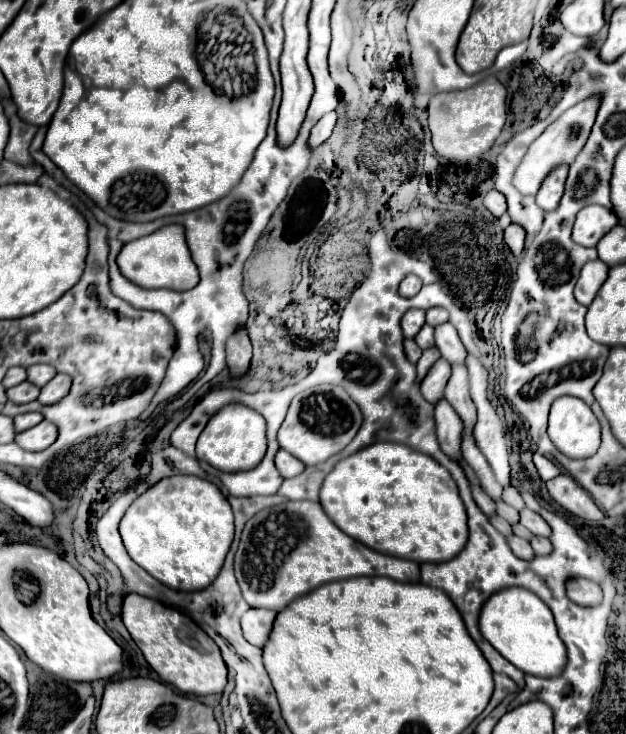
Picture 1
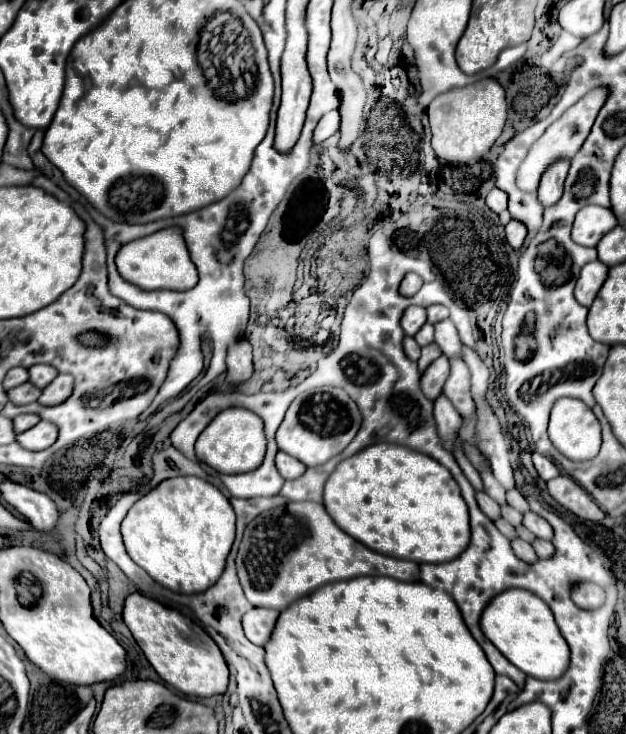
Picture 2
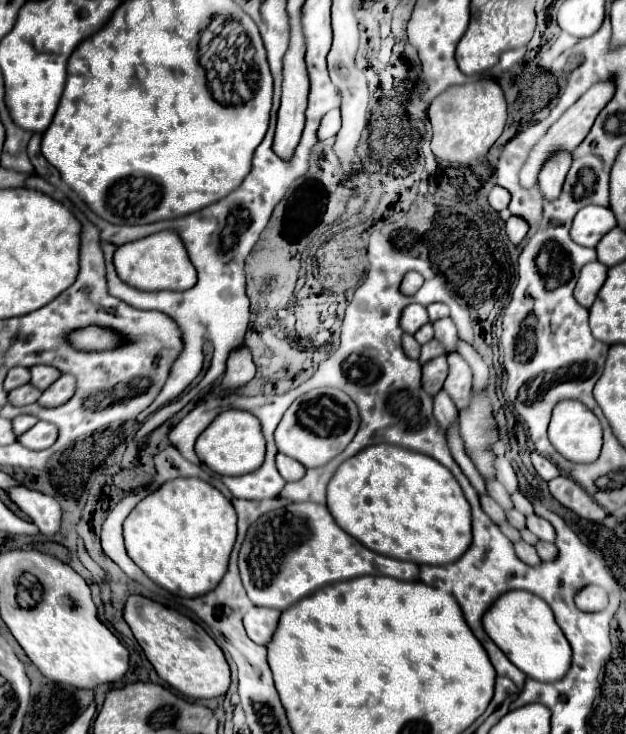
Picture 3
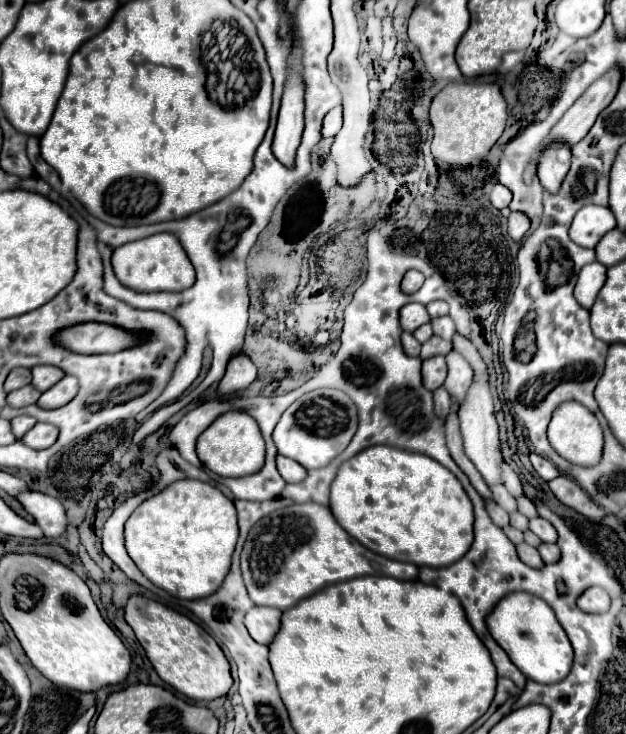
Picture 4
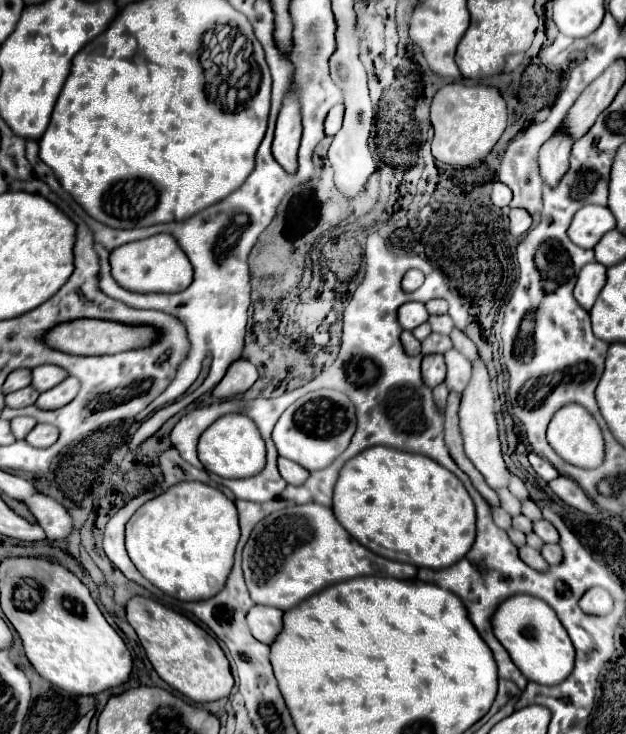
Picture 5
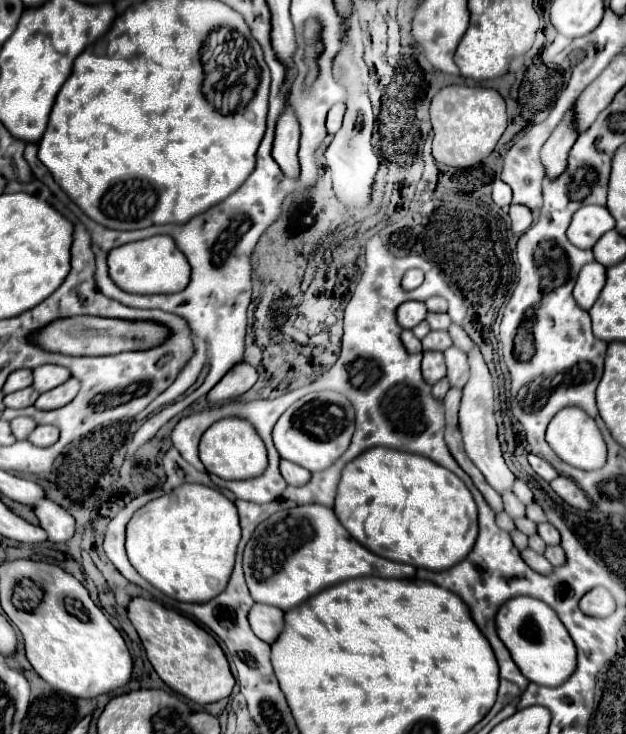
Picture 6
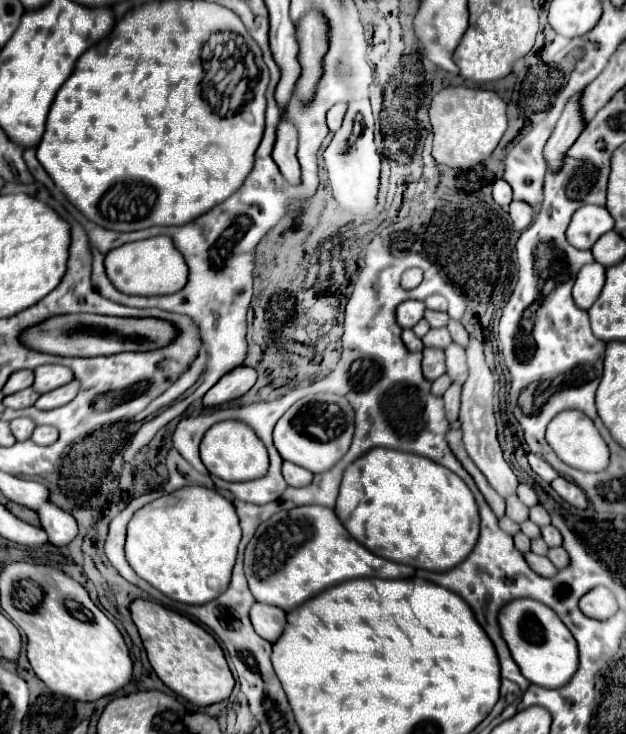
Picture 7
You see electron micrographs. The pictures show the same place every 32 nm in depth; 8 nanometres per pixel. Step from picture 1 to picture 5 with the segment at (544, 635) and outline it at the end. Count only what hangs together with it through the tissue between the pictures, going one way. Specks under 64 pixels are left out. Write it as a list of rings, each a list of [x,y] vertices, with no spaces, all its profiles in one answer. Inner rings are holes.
[[[528,594],[510,596],[498,606],[492,618],[492,626],[496,638],[508,650],[512,662],[520,668],[520,672],[524,672],[530,682],[556,686],[572,674],[576,656],[574,644],[566,634],[566,628],[560,624],[556,612],[544,600],[532,598]]]

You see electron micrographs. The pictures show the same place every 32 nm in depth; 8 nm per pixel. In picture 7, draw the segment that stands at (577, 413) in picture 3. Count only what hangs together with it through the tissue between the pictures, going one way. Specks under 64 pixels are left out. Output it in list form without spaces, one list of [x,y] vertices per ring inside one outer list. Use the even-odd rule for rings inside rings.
[[[568,410],[568,412],[560,412],[546,430],[546,440],[552,446],[552,450],[556,452],[556,456],[566,462],[572,468],[578,468],[582,472],[602,472],[608,468],[610,462],[610,450],[606,446],[606,442],[602,440],[602,436],[598,434],[598,430],[594,428],[592,420],[588,416],[584,416],[582,412],[576,410]]]

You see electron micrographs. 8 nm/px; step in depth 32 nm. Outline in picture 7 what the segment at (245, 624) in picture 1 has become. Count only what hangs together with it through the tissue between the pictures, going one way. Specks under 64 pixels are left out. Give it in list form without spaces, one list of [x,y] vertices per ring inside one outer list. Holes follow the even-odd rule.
[[[256,602],[250,610],[250,620],[256,628],[256,632],[270,642],[276,642],[280,638],[280,634],[284,632],[286,626],[286,612],[280,610],[278,606],[270,606],[270,604],[260,604]]]

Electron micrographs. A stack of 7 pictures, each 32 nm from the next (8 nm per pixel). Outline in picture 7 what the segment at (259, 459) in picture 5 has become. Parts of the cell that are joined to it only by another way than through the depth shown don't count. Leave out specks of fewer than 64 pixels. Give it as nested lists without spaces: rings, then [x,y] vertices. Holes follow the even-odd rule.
[[[234,420],[214,424],[202,438],[200,458],[212,476],[226,482],[250,482],[266,476],[268,472],[268,452],[260,438],[246,426]]]

